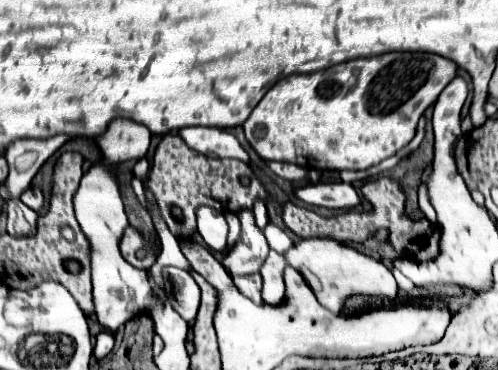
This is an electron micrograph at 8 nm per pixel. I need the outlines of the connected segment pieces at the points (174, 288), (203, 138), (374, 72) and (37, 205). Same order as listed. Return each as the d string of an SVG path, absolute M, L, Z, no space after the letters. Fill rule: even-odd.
M164 266L162 276L166 280L166 294L172 296L172 306L174 310L186 320L192 322L196 318L198 306L200 306L200 288L196 286L194 278L180 268Z
M188 126L182 128L180 138L196 152L206 154L210 158L238 158L248 162L248 154L240 146L240 142L226 130L204 128L204 126Z
M388 52L388 54L380 54L380 56L372 56L372 58L356 58L352 62L342 62L336 66L330 66L328 70L320 70L320 72L312 72L312 74L292 74L288 78L280 78L270 90L268 94L264 94L264 98L258 102L258 106L252 110L252 114L248 116L248 120L244 122L244 134L246 140L250 142L250 146L258 152L258 156L266 158L266 160L280 160L280 162L290 162L290 164L298 164L304 168L316 168L316 170L366 170L370 166L376 166L380 160L394 156L398 150L402 150L416 134L416 124L420 120L420 116L424 114L424 110L436 102L438 94L446 88L446 84L450 80L454 80L456 76L456 62L438 56L438 54L428 54L428 52Z
M28 188L28 190L20 196L20 200L22 200L28 208L32 208L34 212L40 212L40 208L44 206L44 194L42 194L40 188Z

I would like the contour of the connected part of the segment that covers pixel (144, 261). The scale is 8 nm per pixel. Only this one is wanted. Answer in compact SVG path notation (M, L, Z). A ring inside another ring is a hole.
M128 228L122 236L122 242L120 242L120 250L122 250L122 256L136 268L142 268L142 270L150 270L150 266L154 264L156 260L156 254L148 254L146 258L138 258L138 250L144 248L144 240L142 236L138 234L138 230L134 228Z

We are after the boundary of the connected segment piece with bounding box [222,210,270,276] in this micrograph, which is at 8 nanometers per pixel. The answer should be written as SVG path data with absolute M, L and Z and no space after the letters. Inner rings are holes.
M240 210L236 216L242 222L240 240L228 252L222 265L231 276L254 274L264 264L270 248L268 248L266 236L254 226L252 210Z

